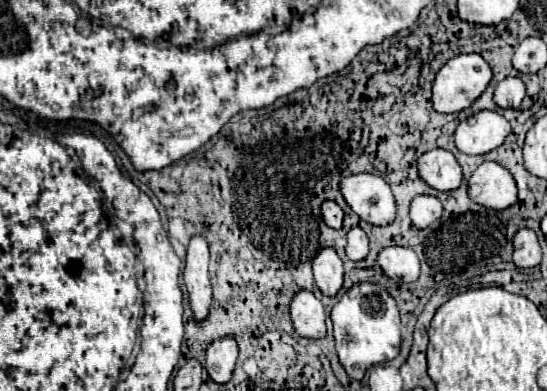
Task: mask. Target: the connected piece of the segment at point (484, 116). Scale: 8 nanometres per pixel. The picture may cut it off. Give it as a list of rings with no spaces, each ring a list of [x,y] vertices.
[[[482,110],[460,122],[456,128],[456,148],[464,154],[486,154],[506,140],[510,124],[504,116],[492,110]]]

